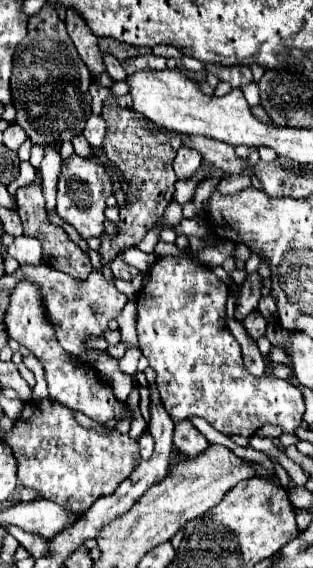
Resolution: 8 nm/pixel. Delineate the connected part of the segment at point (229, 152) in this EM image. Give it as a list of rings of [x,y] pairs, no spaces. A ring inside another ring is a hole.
[[[158,128],[164,130],[164,134],[168,134],[168,138],[182,138],[182,144],[186,148],[192,148],[196,152],[202,154],[202,160],[206,164],[216,166],[218,170],[226,172],[226,174],[240,174],[244,170],[244,166],[248,164],[246,160],[238,160],[234,154],[234,146],[220,142],[220,140],[212,140],[208,136],[186,136],[186,134],[176,134],[176,130],[168,130],[168,128]]]

